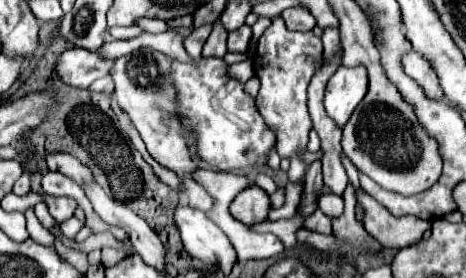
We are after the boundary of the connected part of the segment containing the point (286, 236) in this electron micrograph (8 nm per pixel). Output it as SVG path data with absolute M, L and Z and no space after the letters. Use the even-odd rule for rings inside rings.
M298 215L294 219L282 219L282 221L264 221L258 225L252 225L250 229L256 233L274 233L278 239L282 239L282 243L286 245L286 249L296 249L298 241L296 241L296 231L304 225L304 219Z

